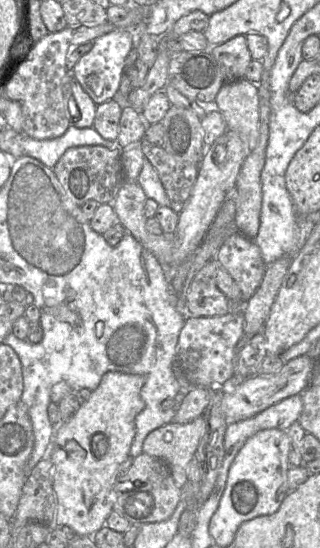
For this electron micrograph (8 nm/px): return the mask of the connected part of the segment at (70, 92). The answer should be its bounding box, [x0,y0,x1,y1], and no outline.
[63,70,97,128]

